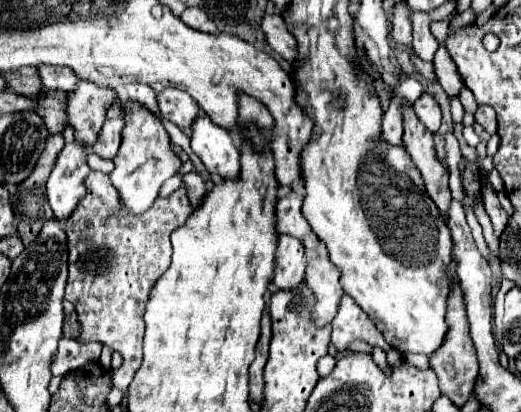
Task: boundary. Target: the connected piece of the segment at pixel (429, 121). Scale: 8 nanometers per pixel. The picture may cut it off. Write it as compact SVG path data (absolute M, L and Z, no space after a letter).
M422 94L422 98L418 98L418 102L414 102L412 108L414 108L418 120L420 120L430 132L438 132L440 120L442 120L442 112L440 112L438 102L436 102L430 94Z

